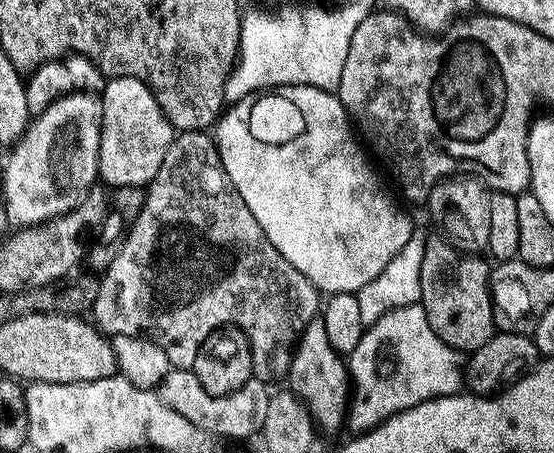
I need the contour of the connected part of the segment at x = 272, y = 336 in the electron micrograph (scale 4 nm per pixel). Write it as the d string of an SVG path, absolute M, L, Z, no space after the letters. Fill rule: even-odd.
M186 130L173 137L170 148L162 160L162 168L158 168L158 172L146 187L144 207L142 212L138 212L138 220L134 220L134 224L124 235L124 241L120 243L114 256L114 264L110 264L110 268L104 271L99 283L98 296L92 305L90 318L101 334L112 338L118 336L149 338L150 341L157 342L164 349L173 368L191 371L195 357L203 347L203 342L212 333L221 327L236 327L248 337L253 358L254 377L269 384L275 384L279 378L287 379L288 370L292 367L292 358L296 355L297 341L304 334L304 329L310 323L317 321L322 310L321 291L317 290L309 278L302 276L302 272L298 272L298 268L294 268L294 264L290 264L290 260L286 260L286 256L282 256L282 252L278 252L274 244L270 244L266 232L262 232L262 224L254 220L250 208L246 208L246 200L238 196L230 176L226 176L226 168L222 168L222 160L218 156L215 137L203 130Z

